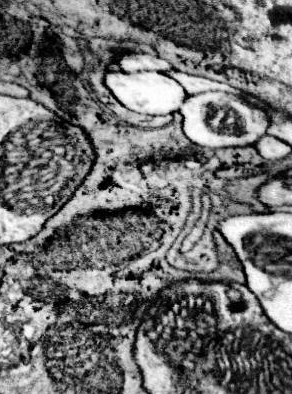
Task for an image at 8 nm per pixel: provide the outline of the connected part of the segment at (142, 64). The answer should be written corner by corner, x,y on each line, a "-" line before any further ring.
124,53
124,55
118,55
116,63
124,71
160,71
160,73
174,71
174,67
168,61
148,53

